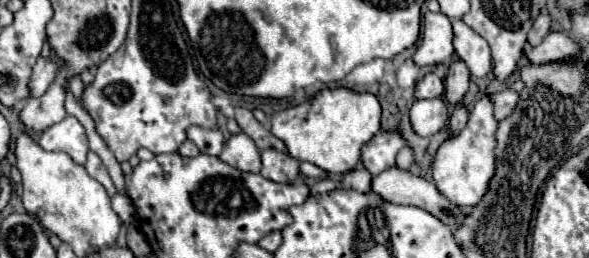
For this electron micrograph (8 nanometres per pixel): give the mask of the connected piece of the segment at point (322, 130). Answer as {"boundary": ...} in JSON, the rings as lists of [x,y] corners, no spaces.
{"boundary":[[[325,88],[309,102],[277,112],[271,132],[285,142],[293,158],[307,160],[329,174],[345,174],[359,164],[361,146],[379,132],[379,120],[381,104],[373,94],[357,94],[347,88]]]}

